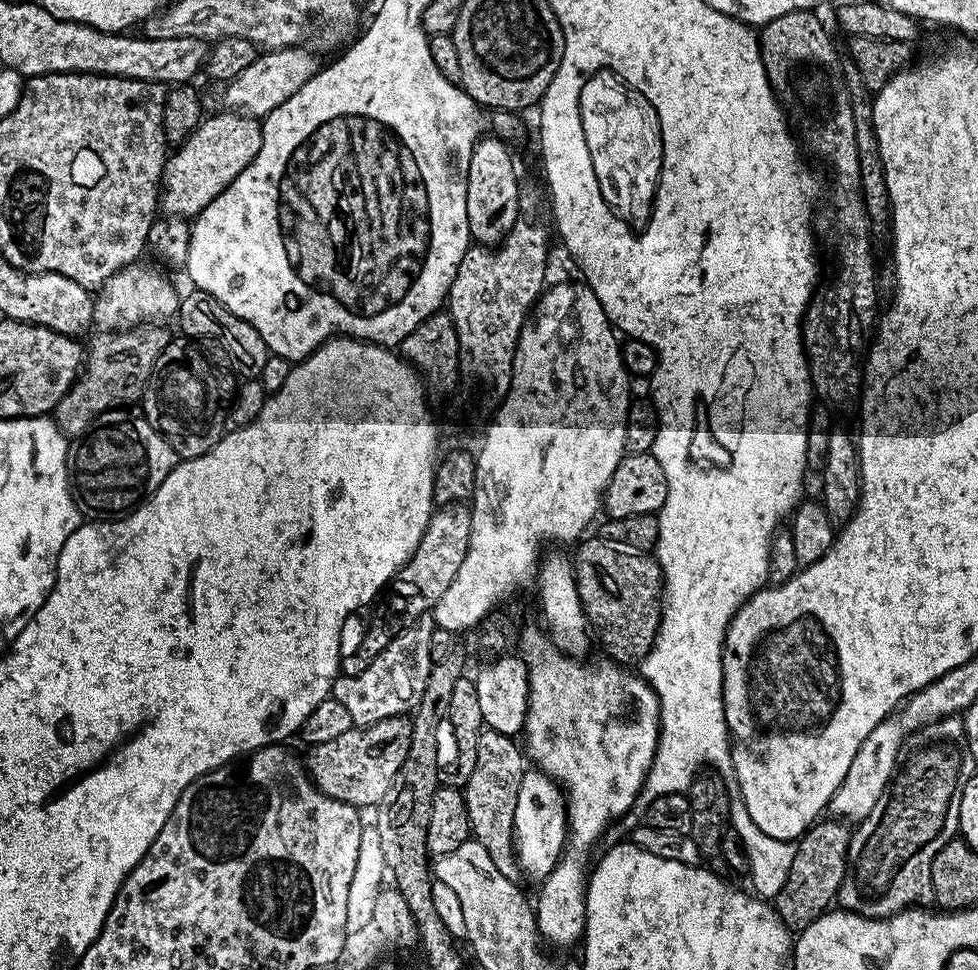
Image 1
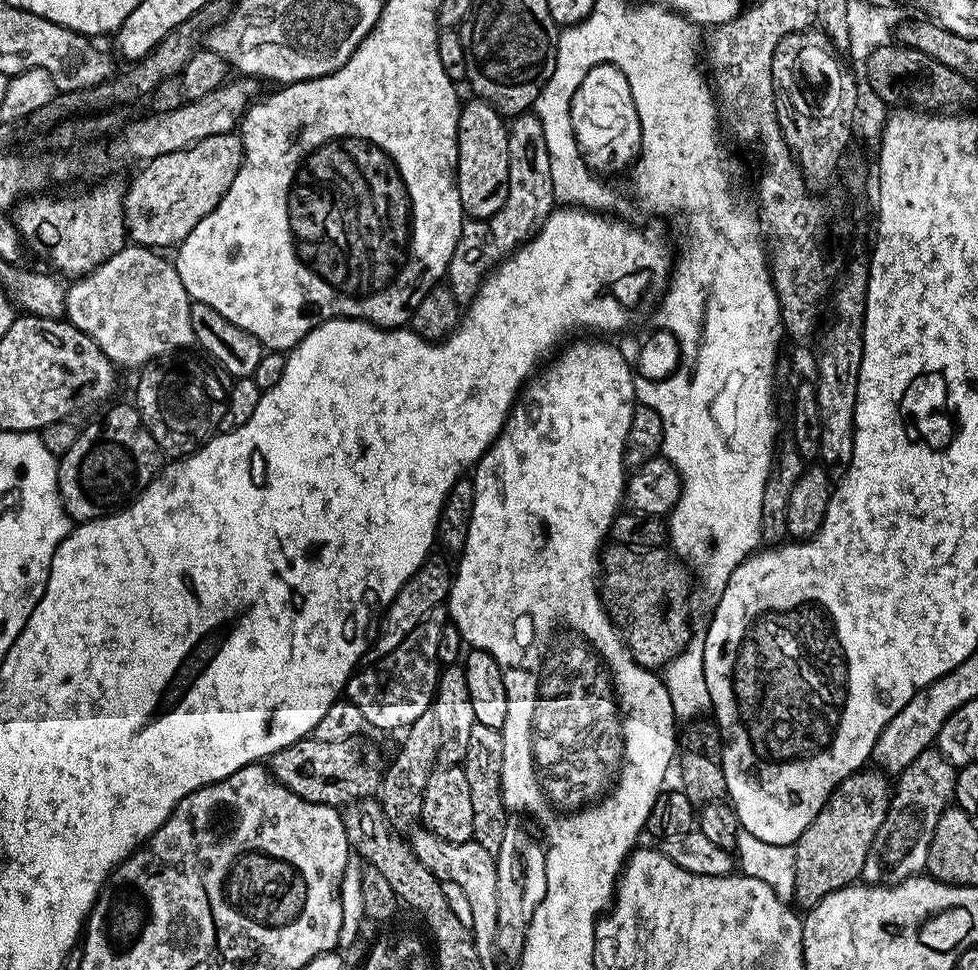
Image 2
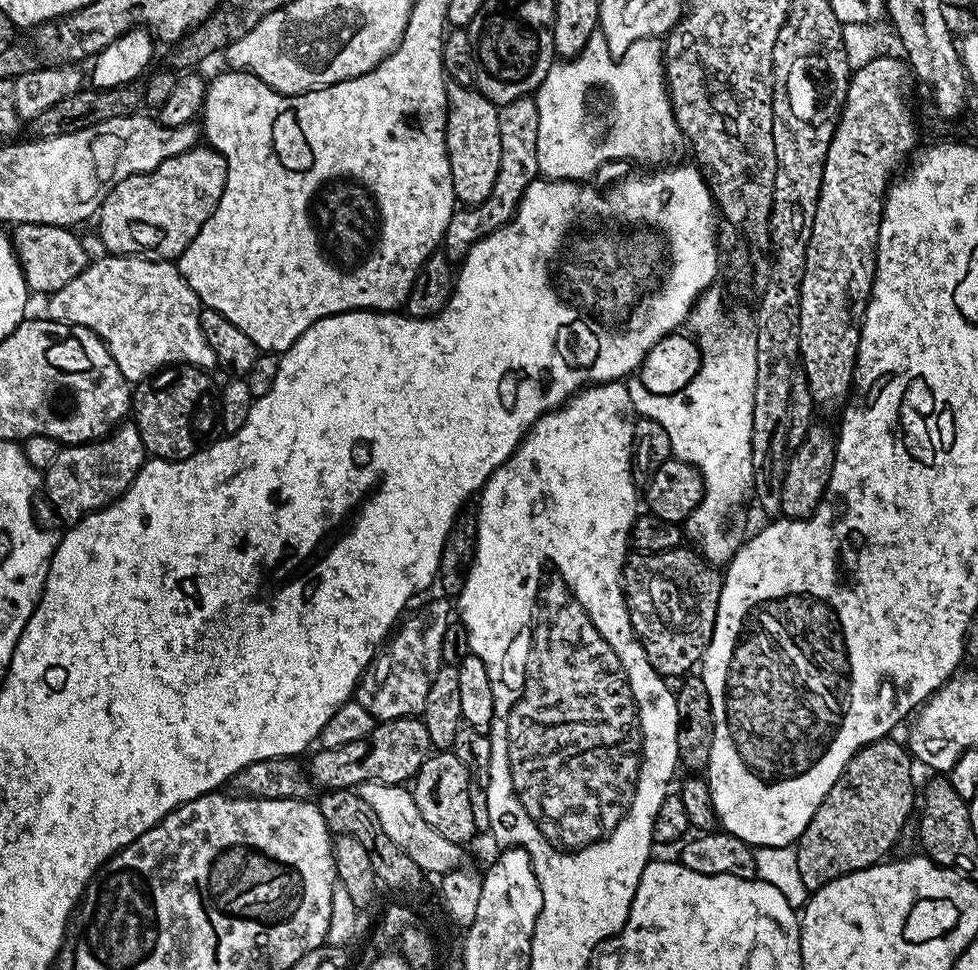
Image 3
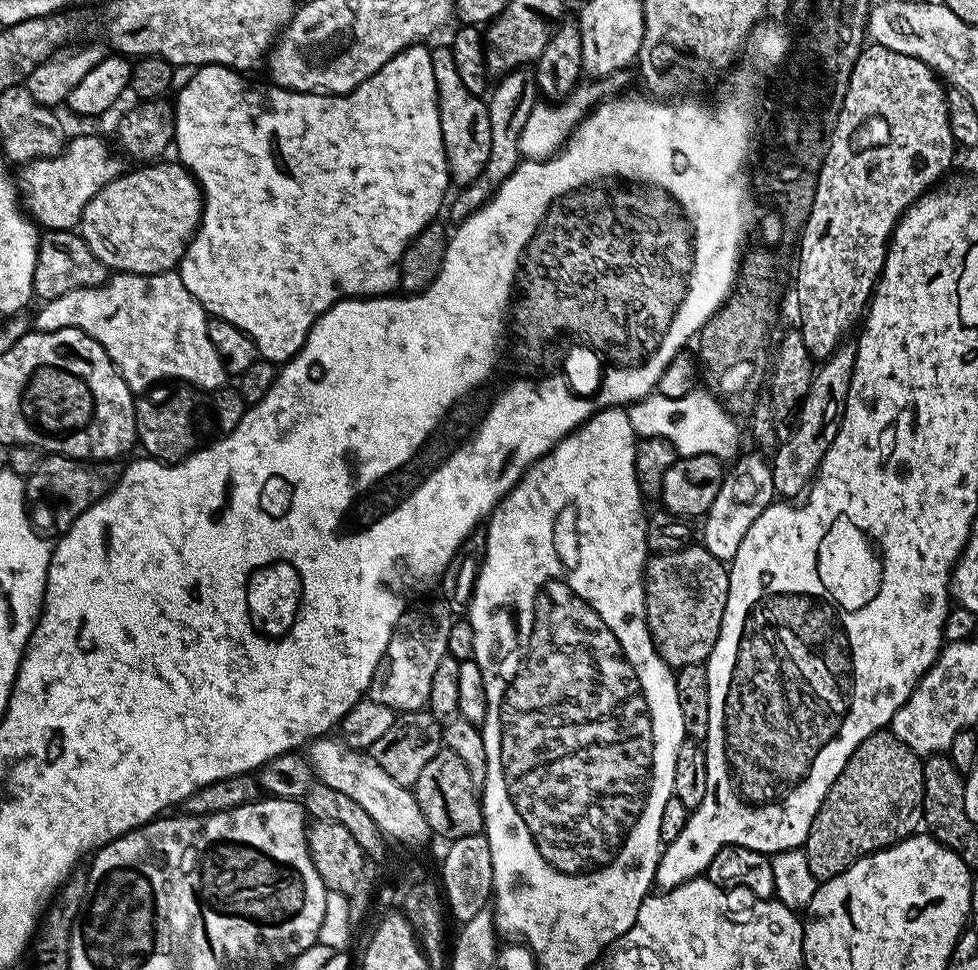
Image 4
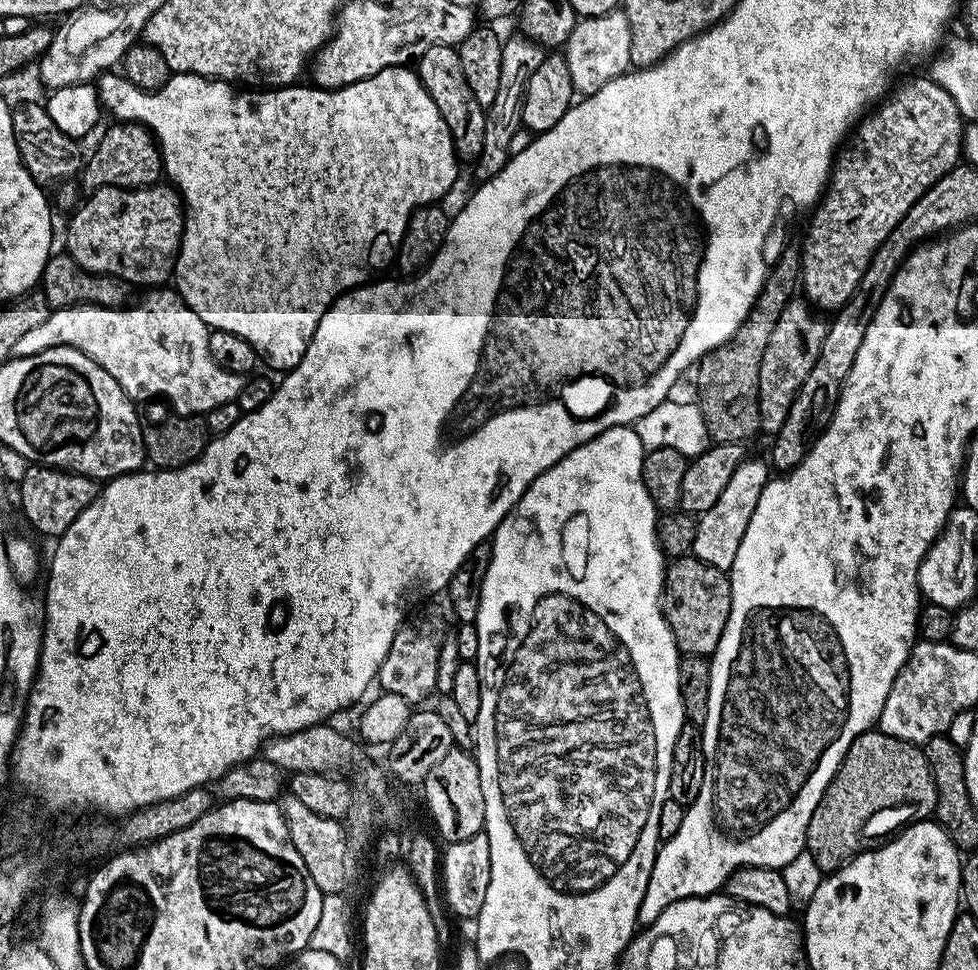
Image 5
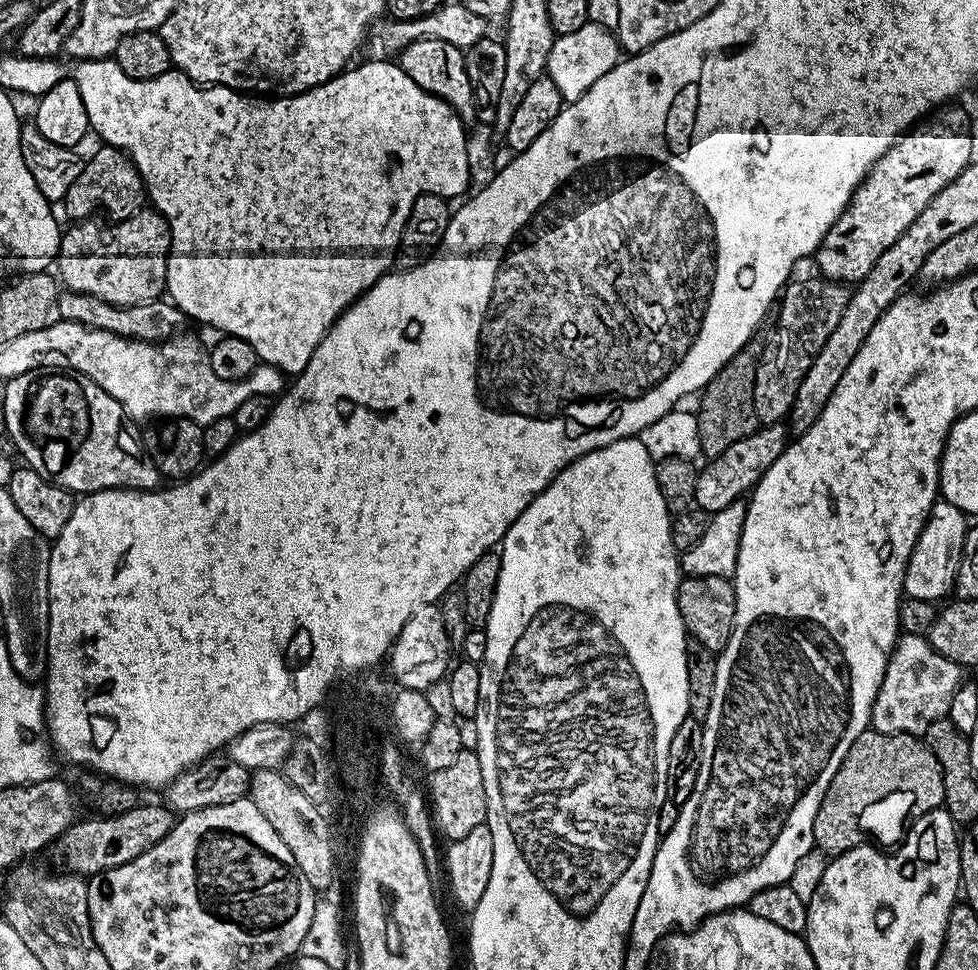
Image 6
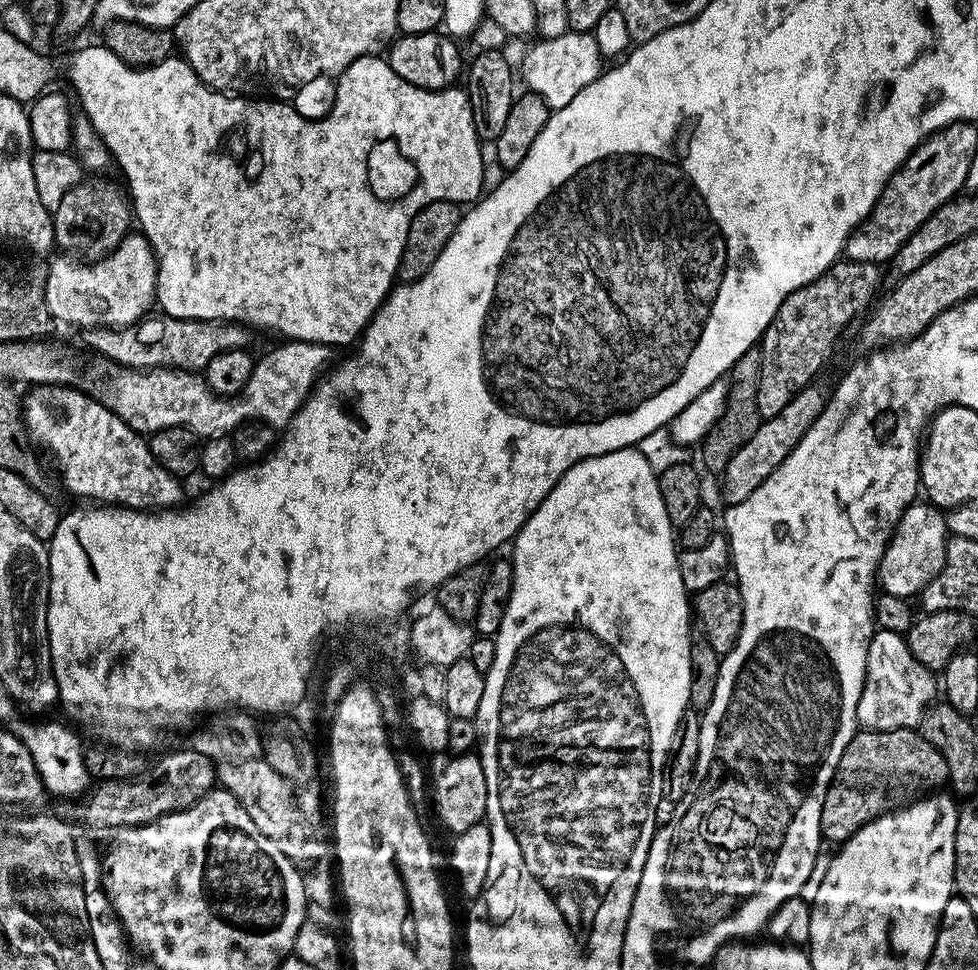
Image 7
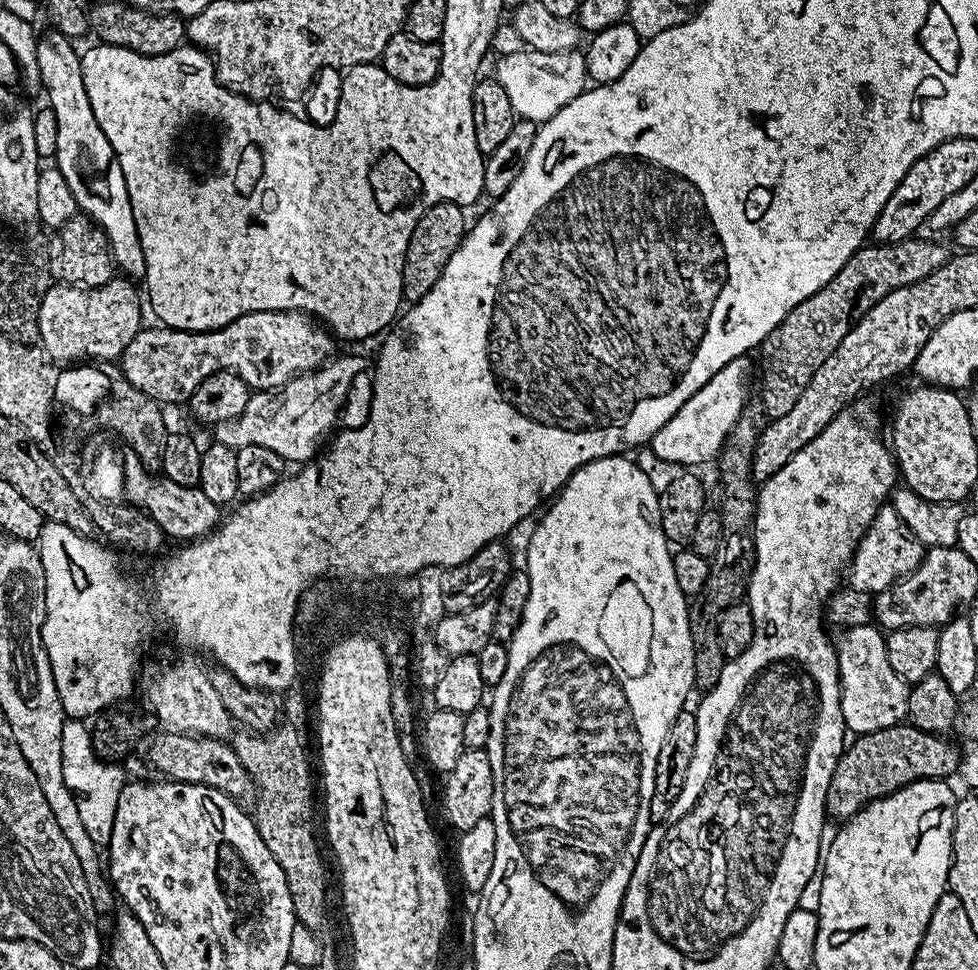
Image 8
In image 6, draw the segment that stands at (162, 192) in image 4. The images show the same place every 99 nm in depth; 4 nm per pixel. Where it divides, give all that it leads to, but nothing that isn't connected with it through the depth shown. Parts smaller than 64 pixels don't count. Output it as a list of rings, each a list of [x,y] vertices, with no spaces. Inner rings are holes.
[[[141,210],[130,218],[108,224],[89,218],[63,229],[58,257],[58,276],[63,287],[102,298],[117,308],[161,299],[166,292],[168,257],[172,250],[166,218],[155,210]]]

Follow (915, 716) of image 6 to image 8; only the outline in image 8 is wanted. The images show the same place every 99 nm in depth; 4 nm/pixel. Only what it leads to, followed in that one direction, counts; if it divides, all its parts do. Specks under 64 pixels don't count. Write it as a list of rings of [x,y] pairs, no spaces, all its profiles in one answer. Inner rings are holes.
[[[871,623],[843,629],[842,635],[836,657],[840,667],[840,705],[845,729],[852,734],[863,734],[901,723],[908,714],[910,685],[898,678],[890,666],[884,645],[885,633]]]

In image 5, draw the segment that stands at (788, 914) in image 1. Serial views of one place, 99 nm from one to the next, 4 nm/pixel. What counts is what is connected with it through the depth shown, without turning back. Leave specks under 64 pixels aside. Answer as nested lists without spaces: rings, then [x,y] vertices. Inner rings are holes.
[[[869,730],[858,734],[858,738],[850,742],[850,750],[846,750],[840,768],[826,786],[824,796],[810,818],[810,826],[806,826],[804,843],[814,862],[818,862],[821,873],[831,874],[836,869],[843,868],[860,853],[895,837],[909,824],[929,819],[935,810],[934,774],[930,774],[930,766],[924,757],[923,747],[906,742],[902,738],[894,738],[879,730]]]

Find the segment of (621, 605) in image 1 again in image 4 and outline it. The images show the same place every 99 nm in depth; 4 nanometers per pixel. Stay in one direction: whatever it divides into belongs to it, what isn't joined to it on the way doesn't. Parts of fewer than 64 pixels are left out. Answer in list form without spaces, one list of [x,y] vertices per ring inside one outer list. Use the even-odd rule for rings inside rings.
[[[689,546],[677,552],[661,552],[653,555],[644,565],[644,617],[648,620],[648,629],[658,654],[673,670],[707,661],[714,650],[714,642],[718,642],[727,601],[728,568],[703,546]]]

